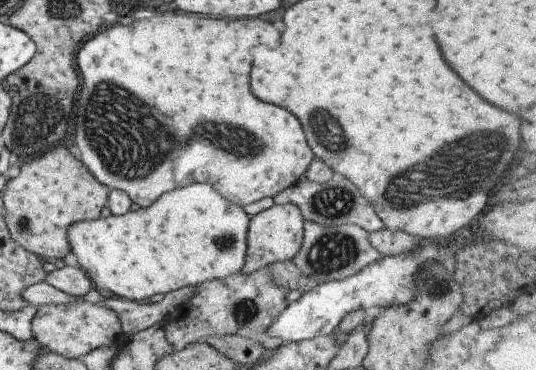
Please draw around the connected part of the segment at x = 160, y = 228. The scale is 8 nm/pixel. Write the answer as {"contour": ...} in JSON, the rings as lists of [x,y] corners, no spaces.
{"contour":[[[193,183],[163,193],[145,209],[76,221],[68,225],[66,234],[71,253],[93,287],[141,302],[148,301],[151,295],[163,295],[207,279],[221,279],[241,270],[247,217],[241,207],[221,199],[209,185]]]}

